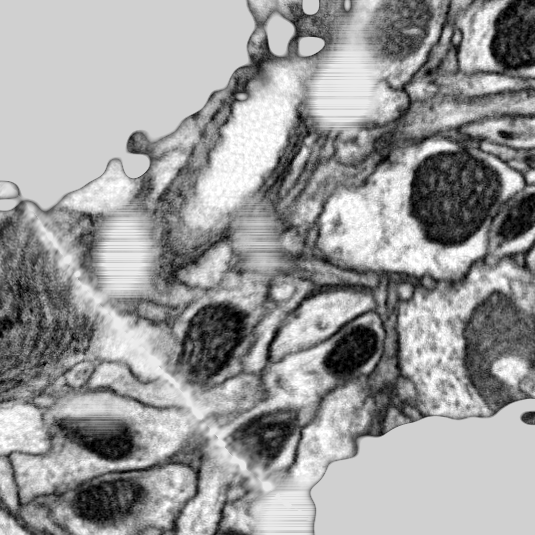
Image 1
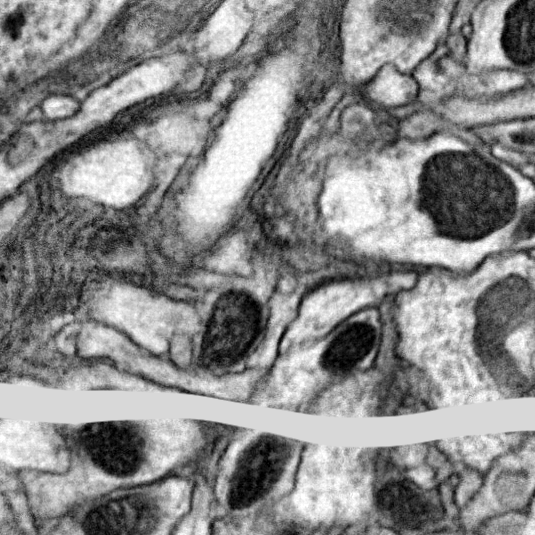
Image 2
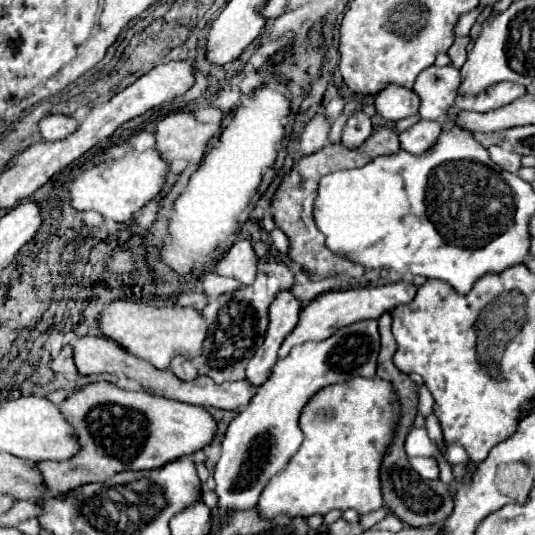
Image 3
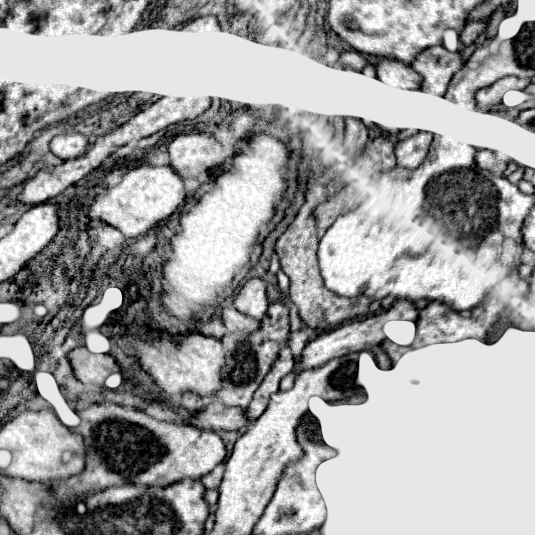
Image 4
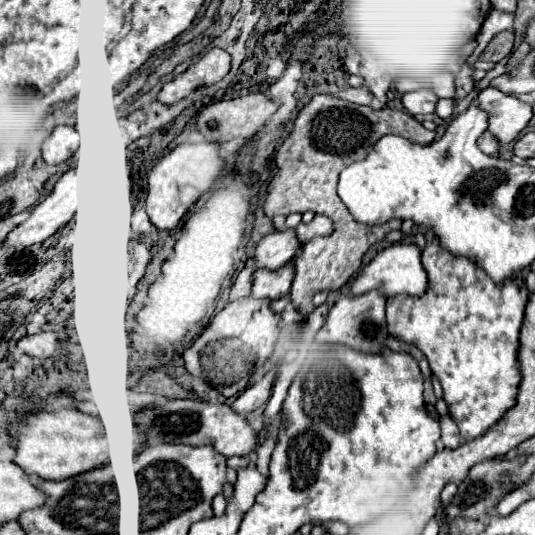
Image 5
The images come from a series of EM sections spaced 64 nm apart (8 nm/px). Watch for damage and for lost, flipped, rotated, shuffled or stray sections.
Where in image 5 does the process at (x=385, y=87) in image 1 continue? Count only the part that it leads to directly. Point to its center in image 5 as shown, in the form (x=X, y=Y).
(x=421, y=102)

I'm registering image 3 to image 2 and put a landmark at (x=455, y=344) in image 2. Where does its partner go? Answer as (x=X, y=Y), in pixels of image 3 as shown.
(x=455, y=362)

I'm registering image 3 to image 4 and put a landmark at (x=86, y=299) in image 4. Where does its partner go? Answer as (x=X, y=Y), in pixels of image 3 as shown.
(x=81, y=289)

